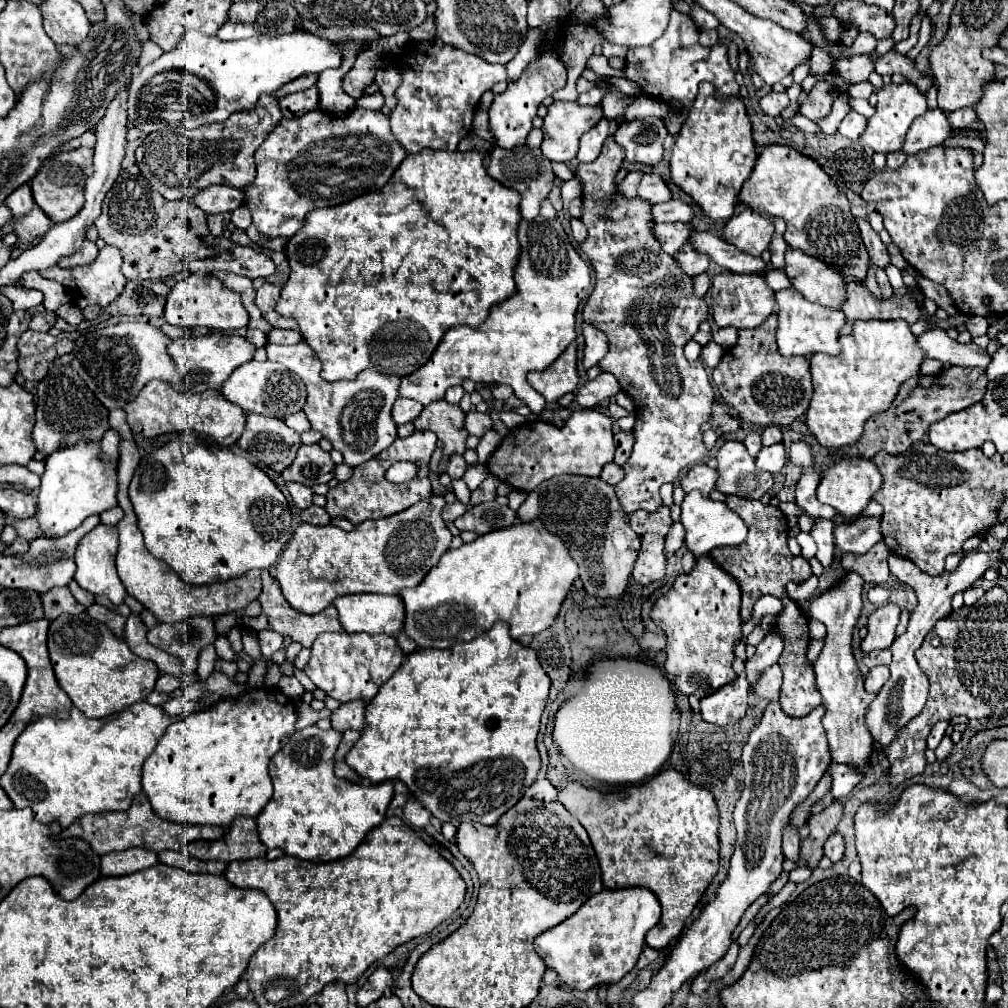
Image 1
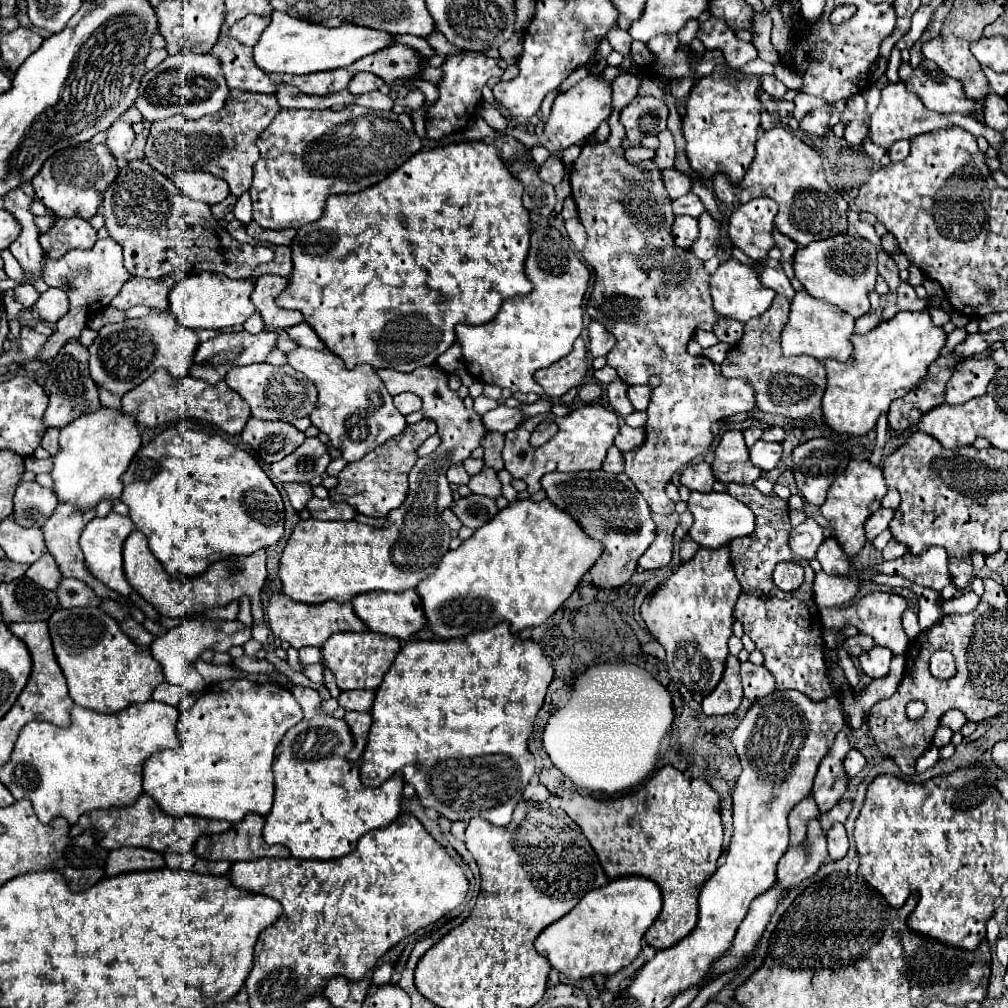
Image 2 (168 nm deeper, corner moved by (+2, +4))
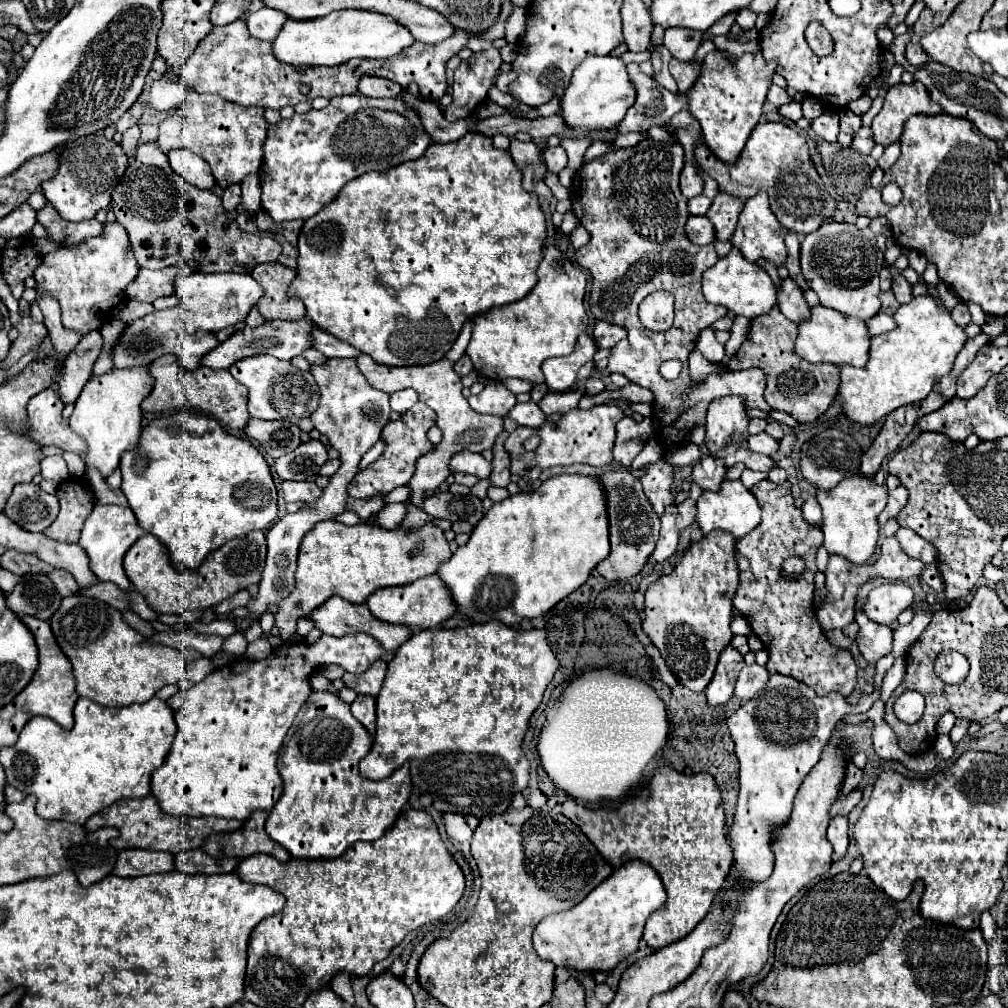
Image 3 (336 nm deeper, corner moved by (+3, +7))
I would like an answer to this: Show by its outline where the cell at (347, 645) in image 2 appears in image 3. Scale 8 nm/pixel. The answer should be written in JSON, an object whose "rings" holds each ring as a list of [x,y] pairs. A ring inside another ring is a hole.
{"rings":[[[350,633],[344,637],[322,635],[314,645],[284,643],[282,647],[274,649],[270,657],[262,661],[238,659],[232,665],[212,671],[204,681],[196,683],[186,693],[184,707],[176,711],[176,723],[178,723],[176,739],[164,763],[152,773],[150,789],[160,809],[166,811],[168,815],[186,815],[186,817],[214,815],[238,821],[246,821],[248,815],[256,809],[270,811],[282,793],[282,779],[276,769],[278,751],[296,713],[312,693],[306,679],[314,673],[316,665],[320,667],[326,663],[334,663],[348,673],[360,675],[368,671],[368,667],[372,667],[376,659],[384,657],[386,657],[384,647],[380,647],[380,643],[370,635],[364,633]]]}

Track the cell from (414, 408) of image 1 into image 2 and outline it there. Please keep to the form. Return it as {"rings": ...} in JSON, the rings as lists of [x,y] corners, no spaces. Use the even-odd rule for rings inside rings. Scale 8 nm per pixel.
{"rings":[[[399,394],[399,396],[393,396],[393,402],[395,402],[395,408],[403,414],[403,416],[407,416],[407,414],[411,414],[411,412],[415,412],[415,410],[421,410],[421,398],[417,398],[415,394]]]}

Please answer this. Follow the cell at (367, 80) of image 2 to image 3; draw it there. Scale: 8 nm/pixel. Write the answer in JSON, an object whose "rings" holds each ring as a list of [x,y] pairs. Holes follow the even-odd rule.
{"rings":[[[364,75],[364,79],[360,79],[358,83],[358,91],[368,97],[396,97],[402,91],[402,87],[382,77]]]}

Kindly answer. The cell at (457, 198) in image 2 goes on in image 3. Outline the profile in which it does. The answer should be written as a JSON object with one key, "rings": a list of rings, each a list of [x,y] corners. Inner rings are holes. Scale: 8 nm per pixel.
{"rings":[[[470,131],[470,133],[466,133],[462,139],[458,139],[458,141],[454,141],[454,143],[444,143],[444,145],[432,143],[432,145],[426,149],[426,153],[424,153],[420,159],[416,159],[416,161],[400,163],[400,167],[392,167],[392,169],[388,169],[388,171],[384,171],[384,173],[368,173],[368,175],[362,175],[360,179],[348,183],[348,187],[344,187],[344,191],[340,191],[340,195],[338,195],[332,203],[328,203],[328,207],[324,207],[324,211],[320,211],[320,215],[314,215],[312,219],[304,221],[304,227],[302,227],[302,231],[300,231],[300,237],[298,237],[298,273],[296,273],[294,281],[290,283],[288,297],[300,299],[300,301],[304,303],[304,307],[306,307],[308,317],[310,317],[322,331],[328,331],[330,335],[334,335],[334,337],[338,337],[338,339],[350,343],[350,345],[356,347],[360,353],[370,355],[376,363],[384,363],[384,365],[426,365],[426,363],[434,363],[434,361],[442,359],[442,357],[446,355],[446,351],[450,351],[450,347],[452,347],[452,343],[456,341],[456,337],[458,337],[462,325],[464,325],[472,315],[486,313],[486,311],[490,311],[492,307],[502,307],[502,305],[514,303],[514,301],[518,301],[518,299],[524,299],[524,297],[528,295],[528,291],[532,291],[532,287],[536,285],[536,267],[538,267],[540,259],[542,259],[544,239],[546,239],[546,221],[544,221],[544,215],[542,215],[542,211],[540,211],[538,199],[522,189],[522,173],[520,173],[518,167],[514,165],[510,153],[504,151],[504,149],[492,147],[492,139],[490,139],[490,137],[486,137],[486,135],[482,135],[482,133]]]}

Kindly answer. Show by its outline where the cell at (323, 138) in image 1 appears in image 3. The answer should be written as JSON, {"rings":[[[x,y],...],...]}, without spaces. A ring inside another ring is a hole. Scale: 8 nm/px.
{"rings":[[[352,93],[332,99],[326,109],[294,113],[294,117],[268,127],[264,159],[258,171],[262,209],[278,223],[310,219],[348,181],[368,171],[388,171],[404,161],[418,159],[430,143],[418,115],[400,97],[372,99]]]}

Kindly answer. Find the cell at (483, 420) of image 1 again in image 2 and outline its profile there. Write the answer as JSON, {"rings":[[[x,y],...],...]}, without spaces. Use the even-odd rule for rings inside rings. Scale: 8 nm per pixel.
{"rings":[[[499,404],[495,410],[489,410],[487,414],[483,414],[483,420],[485,420],[487,430],[505,434],[509,430],[519,428],[527,420],[527,416],[523,416],[517,408],[507,408],[507,406]]]}

